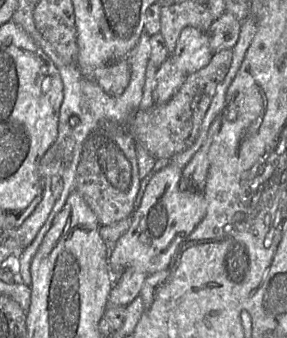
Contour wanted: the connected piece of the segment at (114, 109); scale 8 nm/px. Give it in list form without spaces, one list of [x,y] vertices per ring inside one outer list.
[[[143,32],[136,47],[127,57],[130,64],[129,84],[121,95],[113,96],[105,93],[93,79],[85,78],[81,74],[77,64],[65,63],[52,45],[48,41],[47,43],[53,54],[53,63],[59,70],[62,79],[64,97],[59,112],[58,137],[42,157],[39,164],[39,174],[43,180],[43,190],[45,185],[50,185],[51,188],[54,176],[61,177],[61,181],[63,181],[63,189],[59,199],[56,200],[48,218],[36,234],[35,238],[18,255],[19,282],[28,286],[31,285],[30,266],[32,259],[40,247],[44,236],[49,231],[53,219],[64,207],[70,193],[75,190],[77,166],[81,158],[84,141],[101,121],[112,121],[123,127],[128,127],[134,113],[139,109],[139,104],[142,99],[145,72],[151,50],[150,36],[146,32]]]

